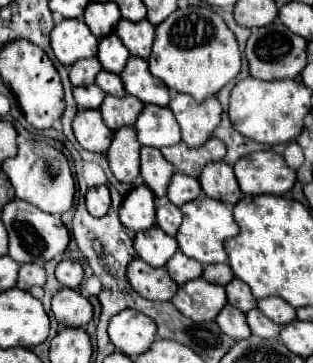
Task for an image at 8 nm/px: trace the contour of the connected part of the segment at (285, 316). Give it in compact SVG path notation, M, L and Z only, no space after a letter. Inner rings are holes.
M265 298L265 300L259 300L257 302L257 308L267 316L267 318L271 318L273 322L277 322L279 326L285 326L285 324L289 324L289 322L293 322L295 318L297 318L297 314L295 314L295 308L293 306L289 306L285 300L281 300L281 298Z

